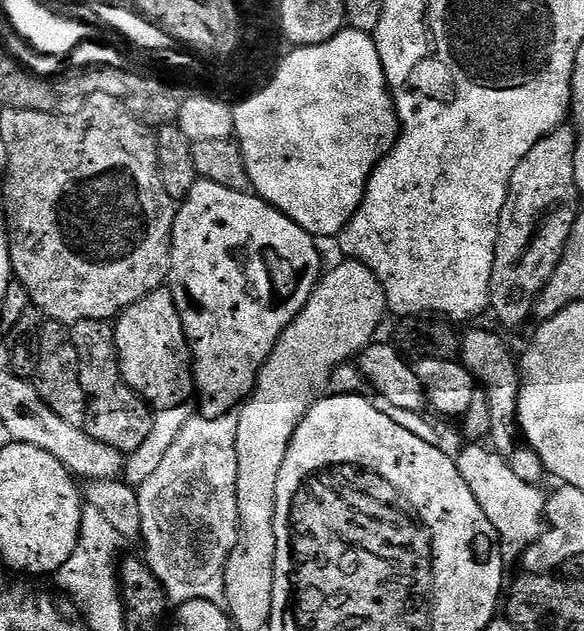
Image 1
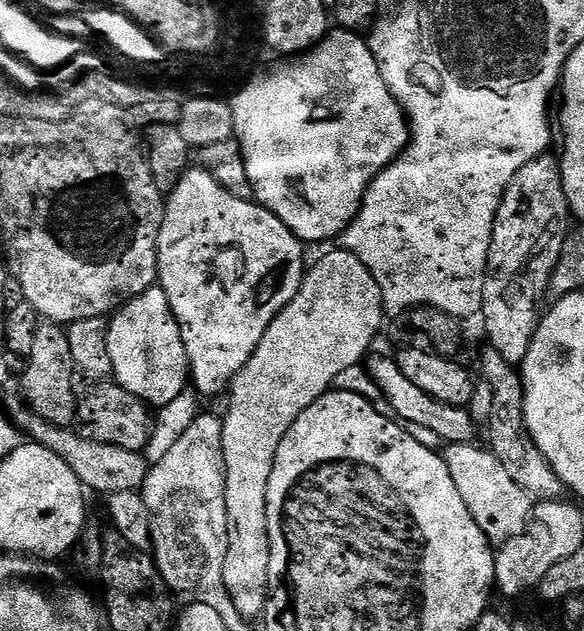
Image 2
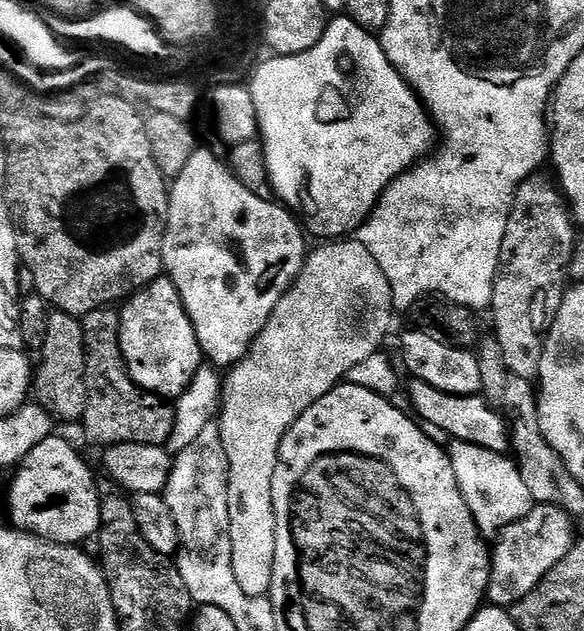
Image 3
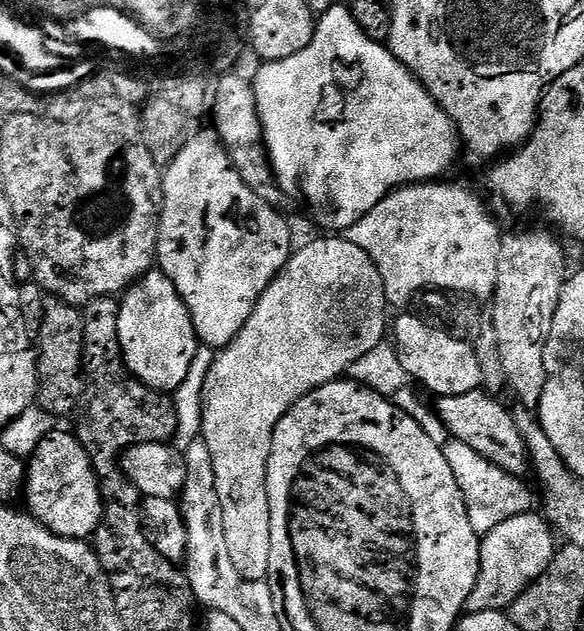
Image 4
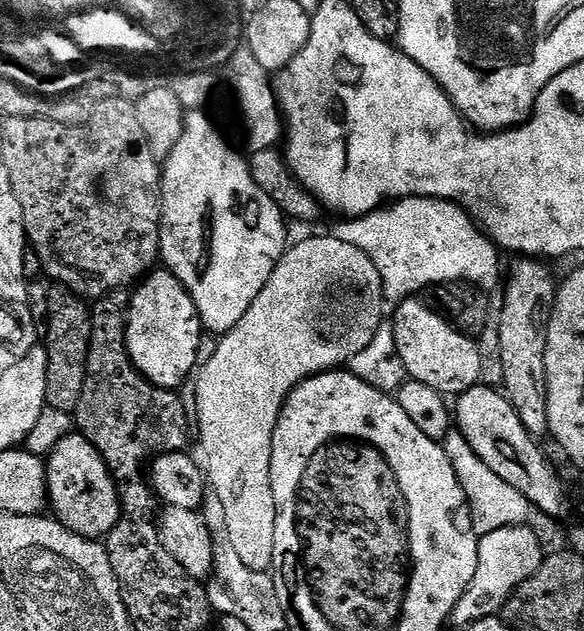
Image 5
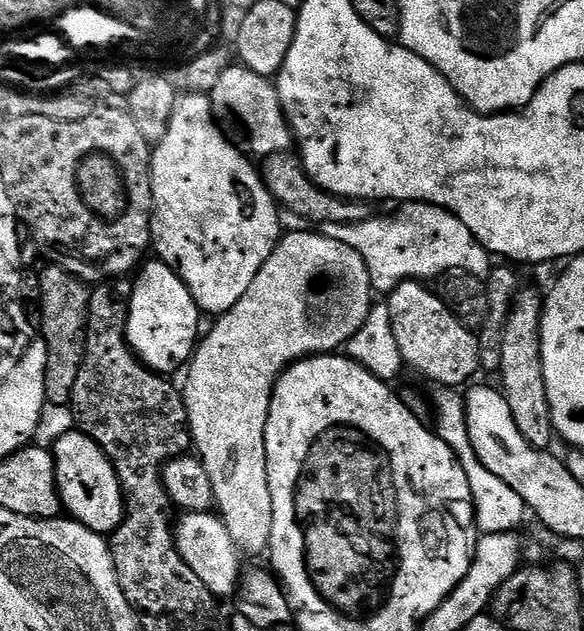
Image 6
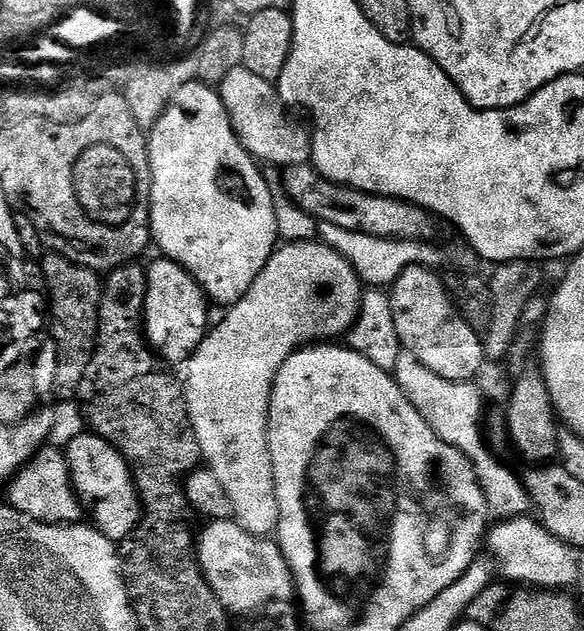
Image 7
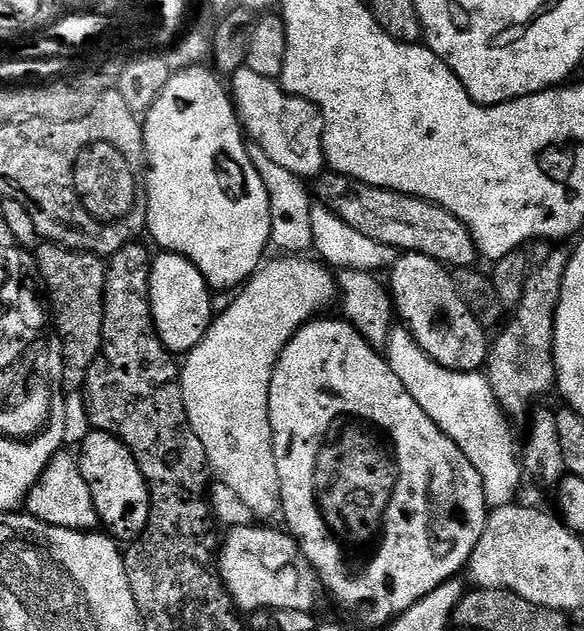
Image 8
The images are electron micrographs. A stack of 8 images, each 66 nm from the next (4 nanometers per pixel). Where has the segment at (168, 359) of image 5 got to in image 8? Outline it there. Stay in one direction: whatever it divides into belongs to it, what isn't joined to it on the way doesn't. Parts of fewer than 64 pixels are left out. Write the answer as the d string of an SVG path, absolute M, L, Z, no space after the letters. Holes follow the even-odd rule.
M161 251L152 261L150 270L150 306L160 341L173 354L194 351L212 325L213 289L202 278L202 274L186 258L173 252Z

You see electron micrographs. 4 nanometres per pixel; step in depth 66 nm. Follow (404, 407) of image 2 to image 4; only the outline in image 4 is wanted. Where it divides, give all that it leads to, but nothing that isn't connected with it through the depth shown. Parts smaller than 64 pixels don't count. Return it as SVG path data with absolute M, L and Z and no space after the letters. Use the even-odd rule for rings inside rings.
M481 390L457 396L442 396L435 401L436 412L451 439L466 442L482 458L497 464L511 476L527 477L530 472L528 447L516 425L516 417L499 404L495 395Z

